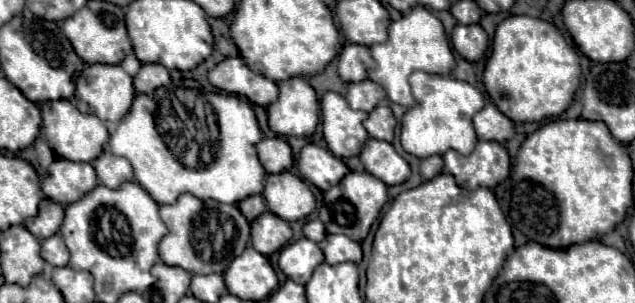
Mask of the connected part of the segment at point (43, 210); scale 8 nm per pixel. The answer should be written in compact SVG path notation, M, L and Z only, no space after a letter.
M45 198L39 204L39 214L33 220L27 220L25 228L29 228L29 232L33 232L35 238L45 240L59 232L61 220L63 220L63 206Z

